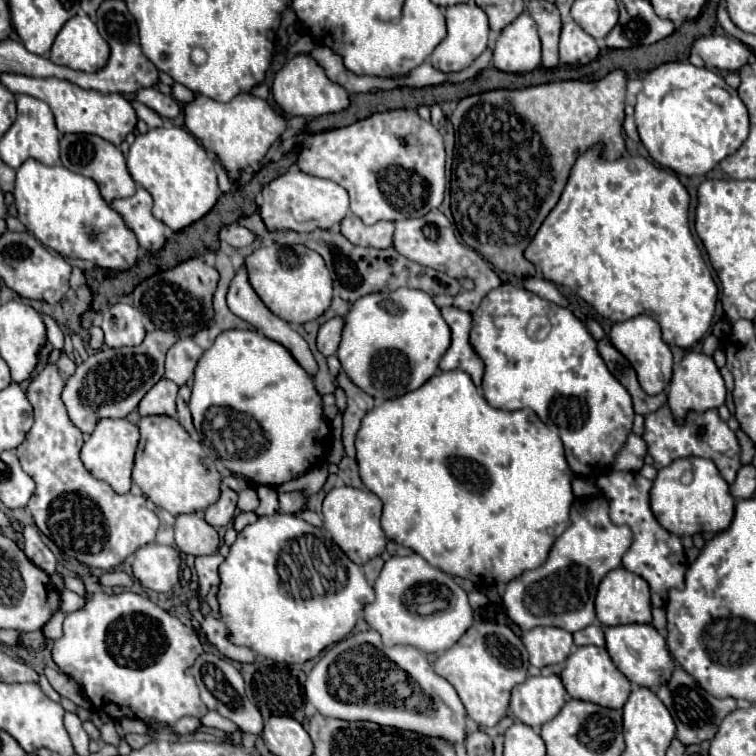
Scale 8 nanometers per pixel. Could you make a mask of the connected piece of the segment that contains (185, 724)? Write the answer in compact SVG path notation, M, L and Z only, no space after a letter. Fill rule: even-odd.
M183 717L183 719L179 719L179 721L173 725L173 731L177 731L179 735L193 733L193 731L197 729L197 725L199 725L199 719L195 719L195 717Z

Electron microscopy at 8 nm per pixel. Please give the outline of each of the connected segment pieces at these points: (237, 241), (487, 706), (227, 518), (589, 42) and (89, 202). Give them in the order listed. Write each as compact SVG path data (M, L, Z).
M233 223L233 225L227 225L227 227L221 229L219 239L225 241L225 243L229 243L231 247L247 247L247 245L253 243L255 235L253 235L249 229Z
M475 623L459 643L437 657L433 667L457 689L467 715L479 723L479 727L493 727L507 713L511 689L527 679L529 653L507 625Z
M221 485L221 497L205 511L205 521L213 527L225 527L233 521L233 513L237 509L237 493L227 485Z
M573 19L563 23L561 43L559 43L559 59L567 65L585 65L597 59L599 45L597 41L585 33Z
M27 159L17 169L15 207L19 221L45 247L63 257L93 261L101 269L127 271L137 263L139 243L125 219L101 197L93 179L75 175L63 165L47 167L35 159Z

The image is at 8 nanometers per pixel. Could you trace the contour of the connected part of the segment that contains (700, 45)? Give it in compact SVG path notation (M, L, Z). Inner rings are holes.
M729 35L701 37L695 41L693 49L705 61L707 69L719 69L719 71L739 71L751 55L745 43Z

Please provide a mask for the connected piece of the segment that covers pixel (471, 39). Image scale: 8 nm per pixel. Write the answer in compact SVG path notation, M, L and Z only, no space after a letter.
M469 1L469 3L459 3L459 5L447 7L445 17L447 17L447 37L435 47L429 61L435 69L445 71L445 73L467 69L487 49L487 41L489 41L487 13L479 5Z

